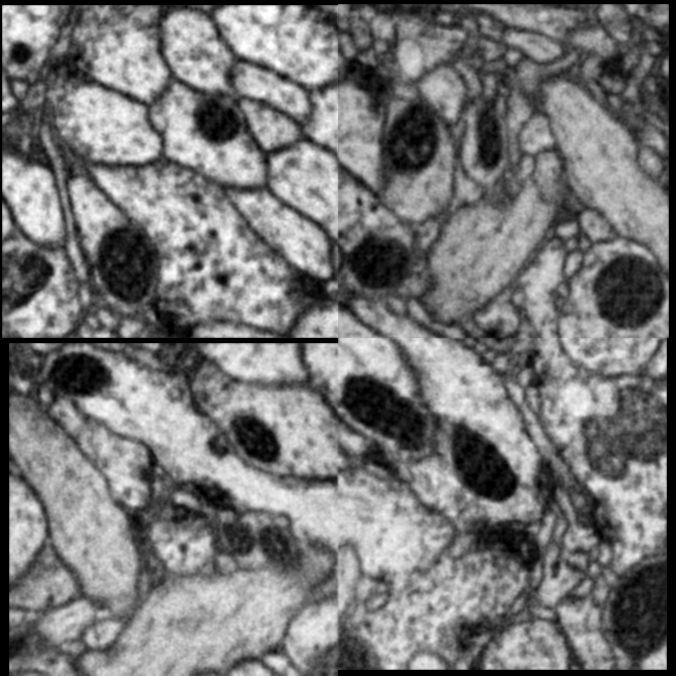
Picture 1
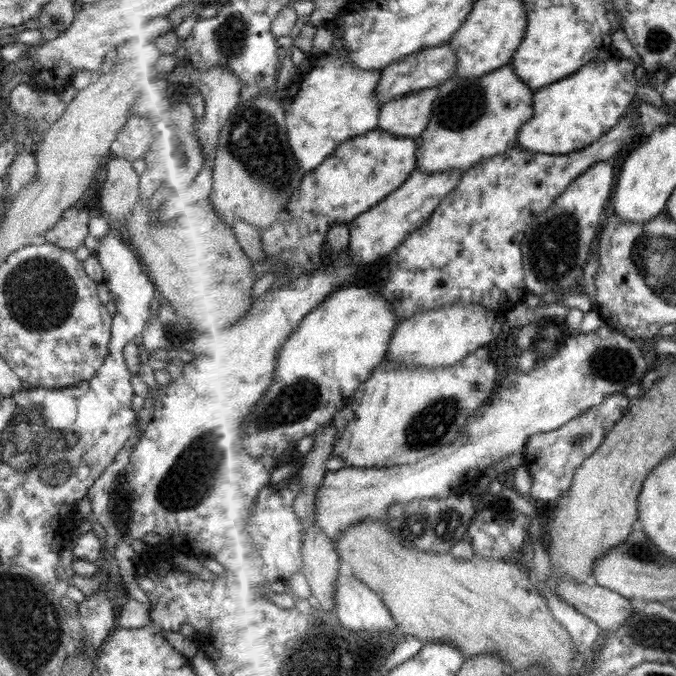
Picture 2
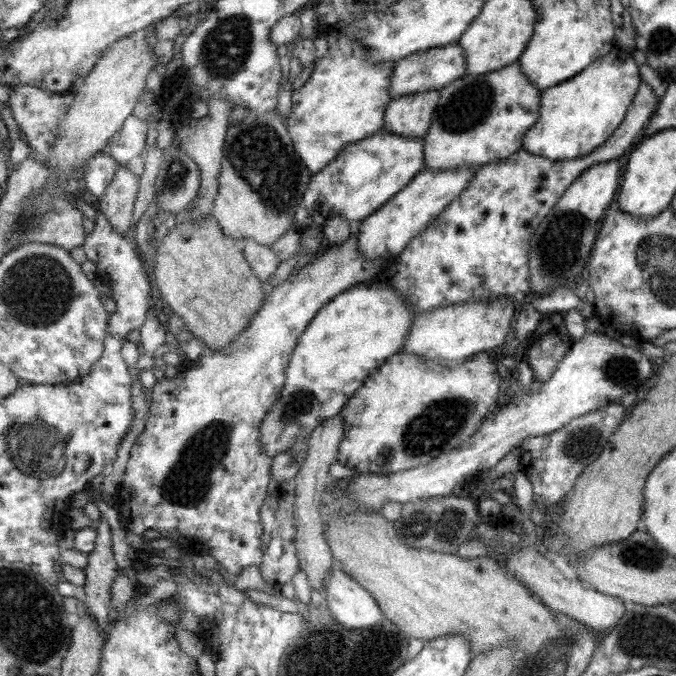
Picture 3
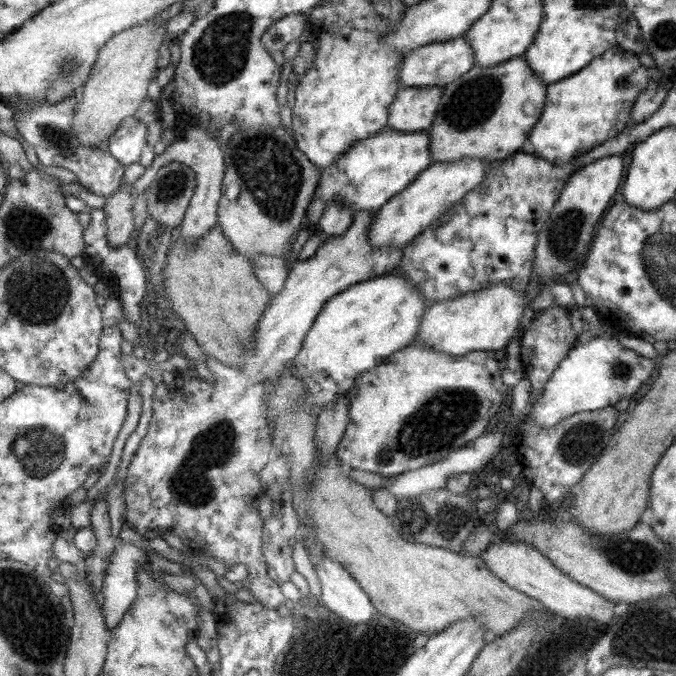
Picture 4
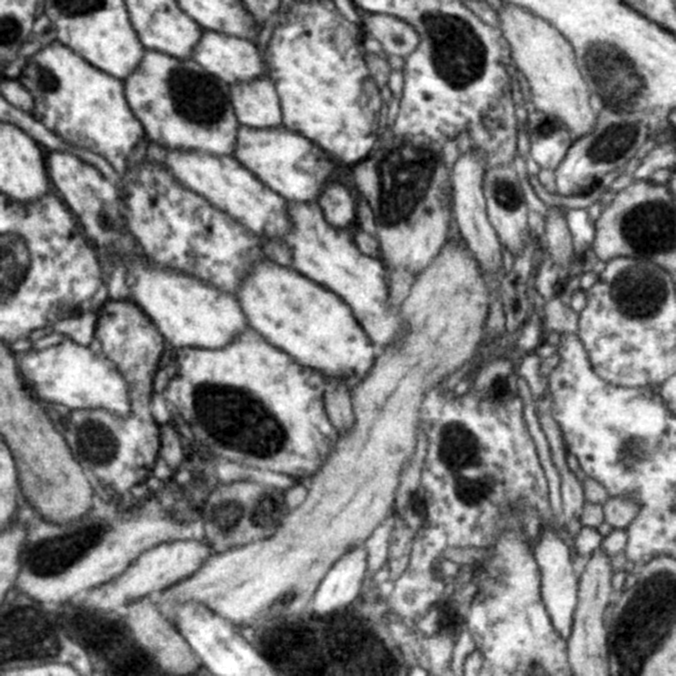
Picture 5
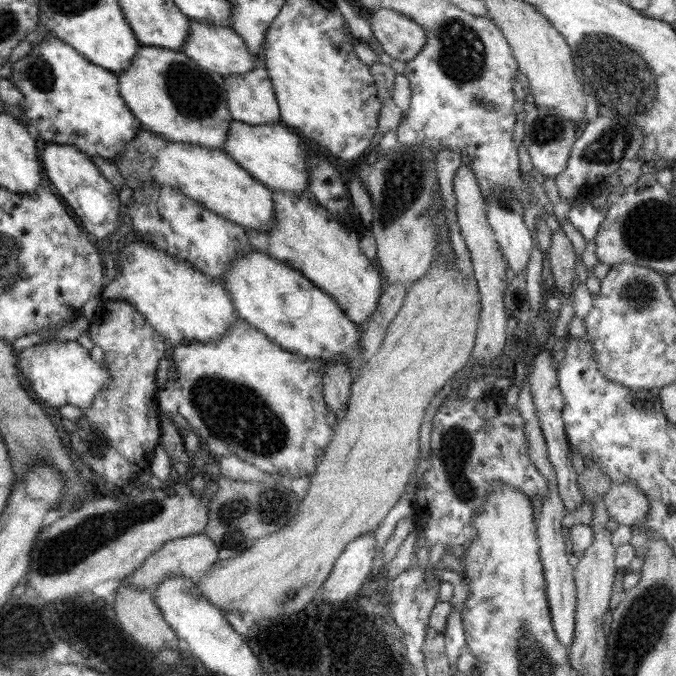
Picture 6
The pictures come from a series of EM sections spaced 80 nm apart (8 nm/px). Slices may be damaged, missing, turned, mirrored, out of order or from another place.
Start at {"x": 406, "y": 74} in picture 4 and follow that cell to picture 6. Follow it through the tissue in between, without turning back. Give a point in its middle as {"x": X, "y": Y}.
{"x": 216, "y": 49}

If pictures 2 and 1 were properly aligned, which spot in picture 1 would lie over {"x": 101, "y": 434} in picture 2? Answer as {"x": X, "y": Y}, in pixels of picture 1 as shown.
{"x": 566, "y": 422}

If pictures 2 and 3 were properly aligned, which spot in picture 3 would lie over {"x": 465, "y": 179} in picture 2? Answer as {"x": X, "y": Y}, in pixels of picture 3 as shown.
{"x": 466, "y": 184}

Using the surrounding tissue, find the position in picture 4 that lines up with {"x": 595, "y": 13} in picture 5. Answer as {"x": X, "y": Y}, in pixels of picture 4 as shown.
{"x": 80, "y": 13}

